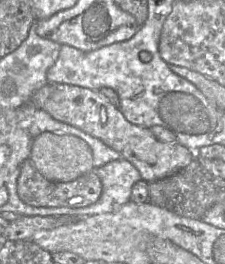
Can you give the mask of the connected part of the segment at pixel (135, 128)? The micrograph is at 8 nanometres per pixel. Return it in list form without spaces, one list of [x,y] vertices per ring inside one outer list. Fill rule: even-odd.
[[[47,83],[33,93],[29,103],[46,111],[54,119],[100,139],[108,147],[120,153],[122,158],[131,162],[140,172],[142,179],[148,183],[175,173],[194,159],[195,152],[191,152],[177,142],[162,142],[149,128],[130,123],[98,90],[69,84]]]

